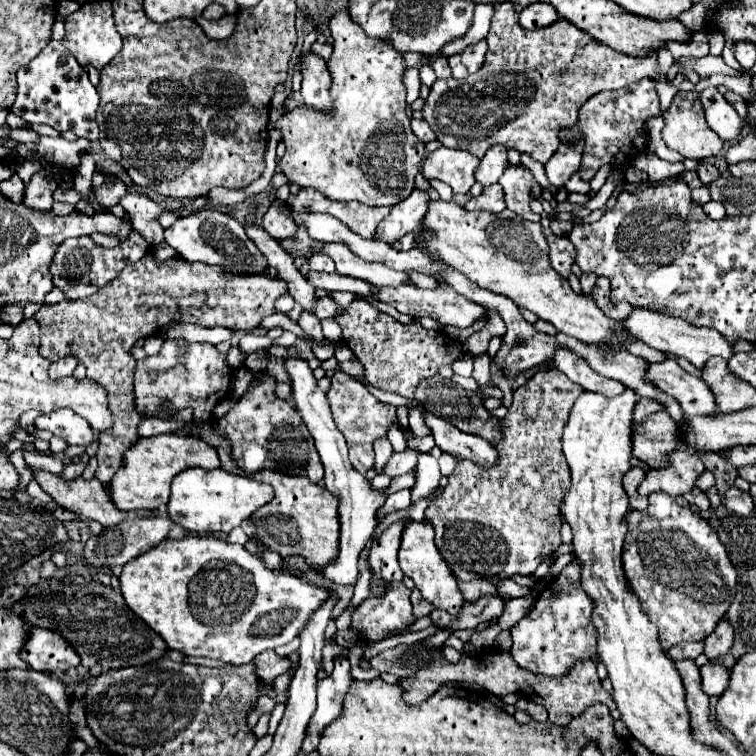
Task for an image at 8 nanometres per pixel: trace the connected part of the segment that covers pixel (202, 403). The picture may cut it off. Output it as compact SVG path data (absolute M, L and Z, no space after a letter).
M165 340L157 356L149 356L137 362L135 374L135 406L141 416L165 418L163 404L169 402L173 410L191 408L193 422L215 422L213 408L229 394L231 370L225 362L225 354L217 352L211 344L189 344L177 340Z

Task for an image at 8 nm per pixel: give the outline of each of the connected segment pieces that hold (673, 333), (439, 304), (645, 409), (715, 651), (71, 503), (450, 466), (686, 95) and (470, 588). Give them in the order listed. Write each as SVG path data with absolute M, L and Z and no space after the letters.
M633 308L631 316L625 320L625 326L637 334L637 338L641 338L645 344L649 344L651 348L665 352L665 354L673 354L679 358L685 358L687 362L691 362L697 370L703 370L705 362L713 356L721 356L725 360L729 360L735 352L733 346L729 344L727 338L723 338L721 334L717 334L717 330L709 330L709 328L697 328L691 326L687 322L681 322L679 318L669 318L663 314L653 314L649 310L637 310Z
M401 286L401 288L375 288L377 300L395 306L399 312L409 314L413 318L423 318L429 316L437 320L443 326L457 326L457 328L469 328L473 326L479 318L489 318L487 310L483 306L477 306L475 302L469 302L467 298L461 298L455 294L455 290L449 290L449 286L441 286L435 290L421 290L417 286Z
M639 398L637 410L635 410L635 414L633 414L633 422L635 422L635 424L643 424L645 418L649 418L649 416L655 414L655 412L659 412L657 402L649 402L649 400L645 400L645 398Z
M725 618L717 624L717 630L713 630L713 634L709 634L709 638L705 640L705 656L709 660L717 660L725 656L731 650L731 646L733 646L733 626Z
M31 470L33 472L33 480L37 480L37 484L65 510L77 514L79 518L87 518L87 520L95 520L101 526L115 526L123 520L133 520L133 518L147 518L147 516L155 516L155 512L149 510L119 510L113 500L109 498L109 494L105 492L105 486L101 486L101 482L97 482L97 478L93 480L83 480L83 478L75 478L75 480L65 480L61 476L55 476L47 470Z
M444 452L439 457L438 463L441 474L447 477L454 471L454 469L458 465L458 462L455 460L454 456Z
M691 90L691 92L679 92L669 110L663 114L665 126L663 126L663 140L667 144L667 148L677 150L679 154L683 154L685 158L695 158L695 160L703 160L703 158L711 158L711 156L719 156L723 152L723 140L717 138L717 134L707 126L705 120L705 110L703 104L699 102L699 92Z
M487 580L459 582L459 588L461 588L461 592L463 592L463 596L465 596L467 602L473 602L473 600L477 600L477 598L483 596L483 582L487 582Z

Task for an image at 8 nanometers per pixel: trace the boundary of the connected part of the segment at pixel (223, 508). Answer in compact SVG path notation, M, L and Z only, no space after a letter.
M189 468L177 474L171 484L171 500L167 504L169 516L175 524L183 526L191 534L213 534L213 532L231 532L243 520L247 520L255 510L269 504L273 498L273 488L269 484L257 482L249 476L203 468Z

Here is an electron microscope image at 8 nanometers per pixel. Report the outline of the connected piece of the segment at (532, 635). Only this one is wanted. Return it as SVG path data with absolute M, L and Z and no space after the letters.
M575 558L537 596L535 608L513 628L513 660L531 672L545 676L567 676L579 660L597 660L597 630L593 626L593 600L581 586L581 562Z

